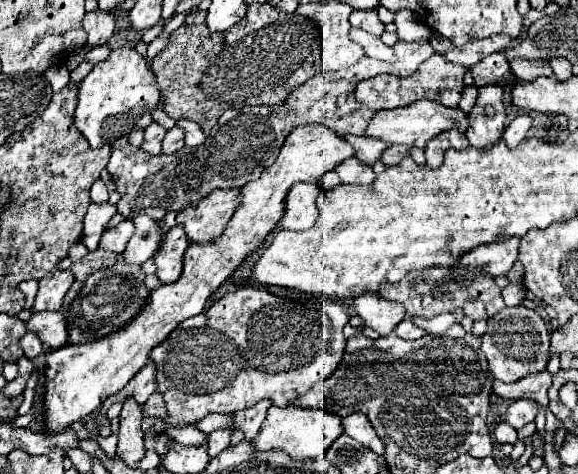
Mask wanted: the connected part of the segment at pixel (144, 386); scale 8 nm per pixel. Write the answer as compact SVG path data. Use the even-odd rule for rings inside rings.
M152 361L146 363L146 367L142 367L132 379L130 383L115 396L110 396L103 403L100 415L96 417L96 425L102 425L106 419L107 410L114 404L134 395L134 399L138 403L146 403L146 399L156 391L156 365Z

